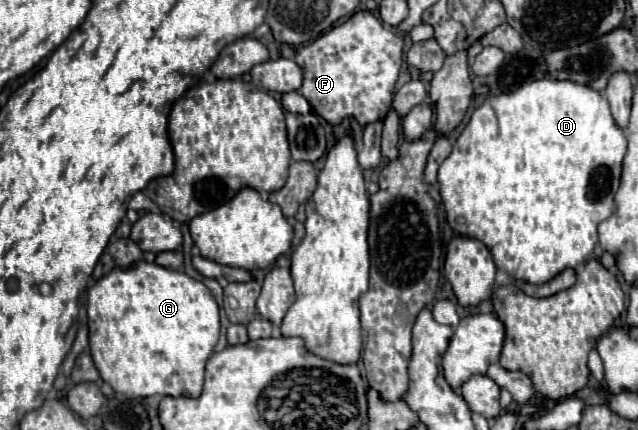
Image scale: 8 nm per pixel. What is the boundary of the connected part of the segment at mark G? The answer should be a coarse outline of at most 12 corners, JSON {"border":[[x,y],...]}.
{"border":[[138,261],[88,289],[94,365],[198,397],[220,337],[202,281]]}

